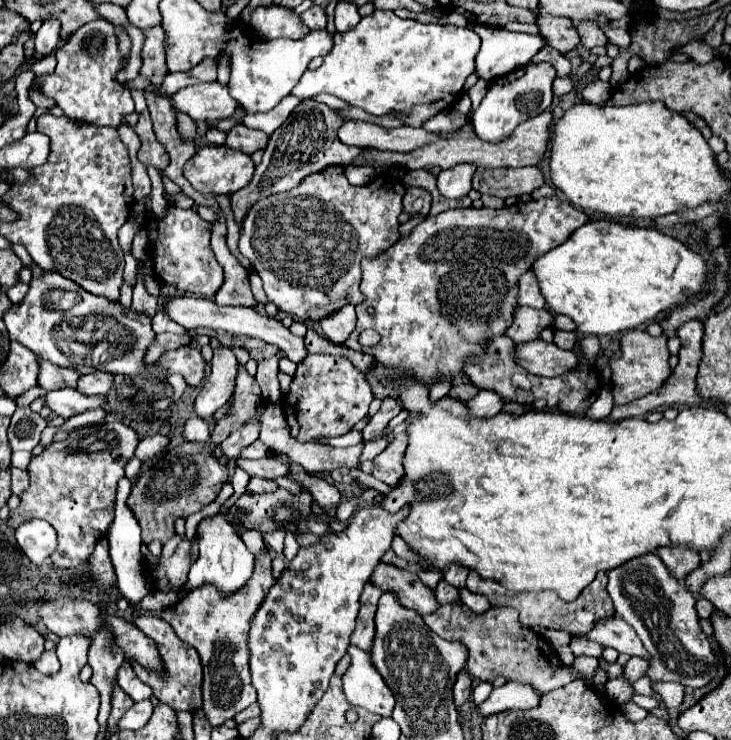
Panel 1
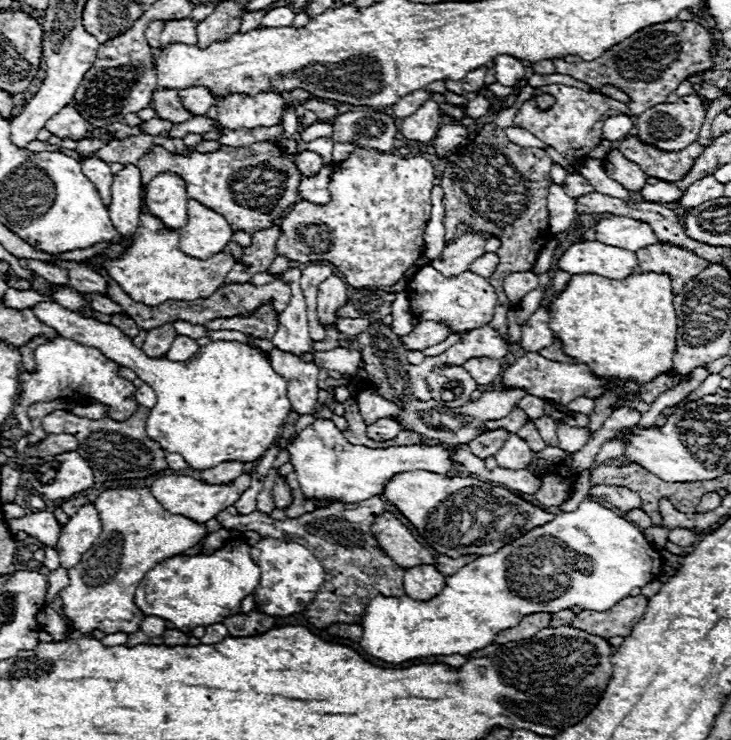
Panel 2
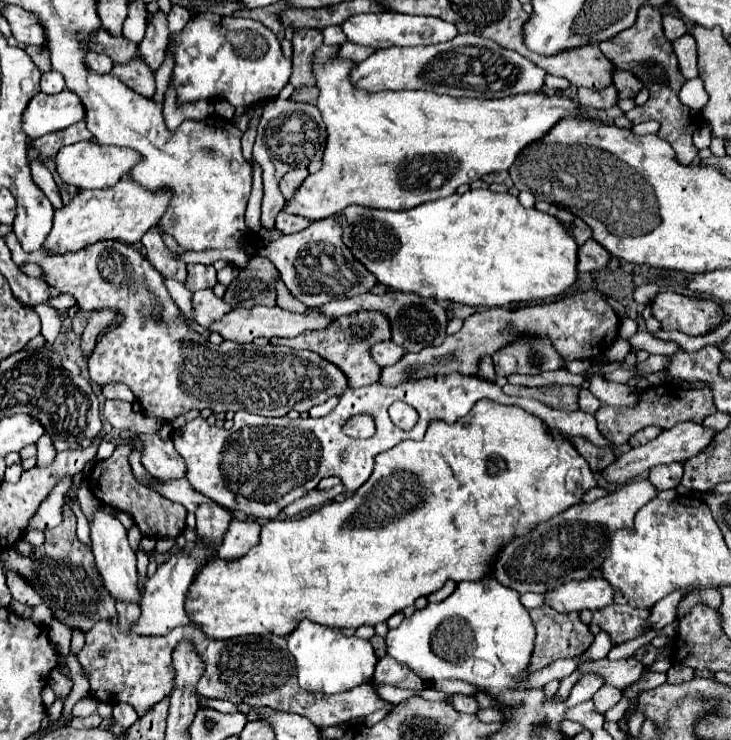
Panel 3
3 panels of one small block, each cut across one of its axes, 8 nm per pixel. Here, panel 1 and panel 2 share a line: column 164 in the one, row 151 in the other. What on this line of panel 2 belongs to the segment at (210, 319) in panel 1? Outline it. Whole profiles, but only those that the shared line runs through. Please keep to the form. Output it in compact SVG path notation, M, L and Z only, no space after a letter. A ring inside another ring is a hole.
M310 150L294 154L294 160L296 160L296 168L300 168L302 176L314 176L322 168L322 158Z

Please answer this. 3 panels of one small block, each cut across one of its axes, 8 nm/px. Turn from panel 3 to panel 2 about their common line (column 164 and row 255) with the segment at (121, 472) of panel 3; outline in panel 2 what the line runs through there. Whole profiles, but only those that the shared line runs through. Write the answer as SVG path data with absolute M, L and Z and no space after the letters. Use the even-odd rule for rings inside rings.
M494 122L484 124L484 128L466 144L456 146L446 156L446 168L442 176L444 190L444 228L446 242L452 240L452 228L460 222L470 226L474 232L488 232L502 240L502 246L496 250L500 256L500 264L496 272L488 278L488 282L496 288L498 304L494 318L490 320L492 328L496 328L508 340L508 298L504 294L502 282L512 272L532 270L534 262L548 242L548 208L546 196L550 188L550 168L552 160L540 148L522 148L510 142L502 128Z

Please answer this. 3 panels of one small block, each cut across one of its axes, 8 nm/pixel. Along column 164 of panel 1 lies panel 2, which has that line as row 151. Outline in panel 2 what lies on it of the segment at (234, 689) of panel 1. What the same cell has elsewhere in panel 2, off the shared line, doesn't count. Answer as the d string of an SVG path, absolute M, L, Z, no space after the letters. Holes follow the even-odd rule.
M618 148L610 150L602 164L604 164L604 170L606 170L608 178L616 180L618 184L622 184L628 190L638 192L638 190L642 190L642 186L648 180L646 172L638 164L630 162Z

